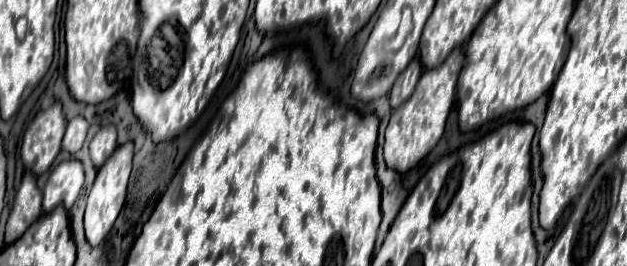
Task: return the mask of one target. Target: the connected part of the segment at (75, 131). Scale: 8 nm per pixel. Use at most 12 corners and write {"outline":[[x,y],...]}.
{"outline":[[84,117],[66,125],[62,149],[70,155],[82,147],[88,131]]}

